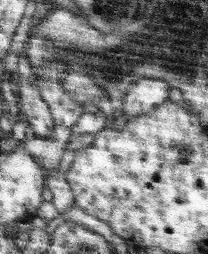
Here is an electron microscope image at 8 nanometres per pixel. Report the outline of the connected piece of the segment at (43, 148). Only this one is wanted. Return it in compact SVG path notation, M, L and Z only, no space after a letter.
M56 126L54 132L55 134L51 137L35 137L30 141L25 140L22 145L29 154L36 154L36 158L40 158L44 166L48 166L49 173L60 168L61 159L71 137L70 128L64 126Z

